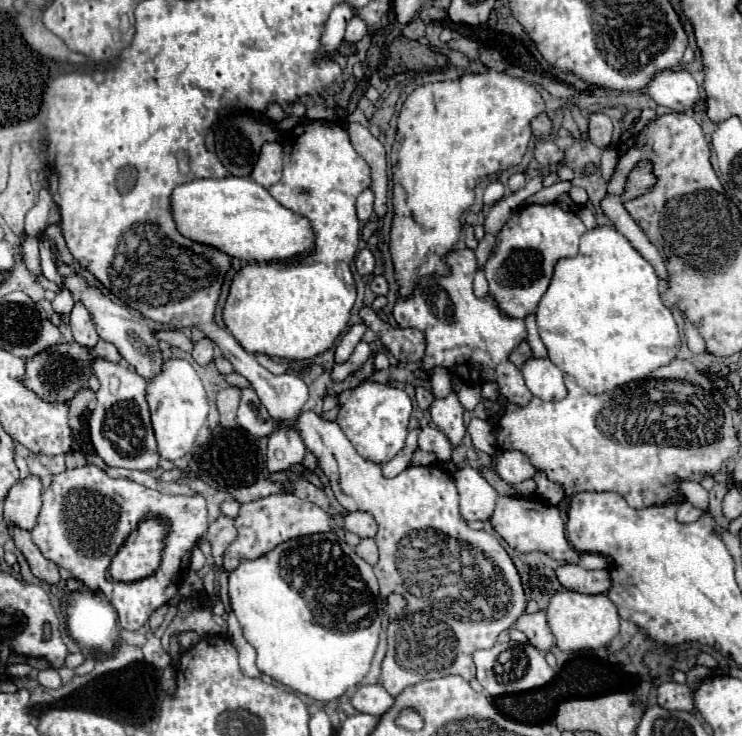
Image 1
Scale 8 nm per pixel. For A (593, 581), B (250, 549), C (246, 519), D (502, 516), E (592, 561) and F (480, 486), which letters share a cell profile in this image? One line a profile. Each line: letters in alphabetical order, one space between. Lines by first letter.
A
B C
D
E
F

